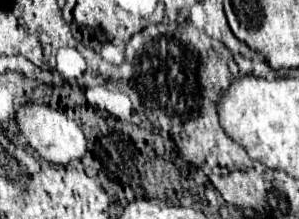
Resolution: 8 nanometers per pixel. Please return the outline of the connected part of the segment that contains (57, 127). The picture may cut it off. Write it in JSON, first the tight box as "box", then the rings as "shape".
{"box":[16,105,88,165],"shape":[[[22,105],[16,113],[16,123],[22,131],[22,135],[28,139],[30,147],[34,151],[38,151],[38,155],[50,163],[56,165],[68,165],[74,159],[82,159],[88,151],[88,141],[80,129],[78,123],[74,123],[72,119],[68,119],[62,111],[56,111],[48,105]]]}

